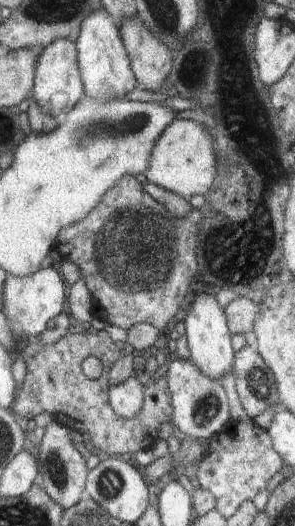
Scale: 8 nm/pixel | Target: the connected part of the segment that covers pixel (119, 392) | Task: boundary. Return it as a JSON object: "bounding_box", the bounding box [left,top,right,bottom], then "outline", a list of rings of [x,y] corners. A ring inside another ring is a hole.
{"bounding_box":[109,375,145,419],"outline":[[[132,375],[126,382],[109,388],[110,408],[122,419],[136,417],[143,405],[144,392],[145,386]]]}

